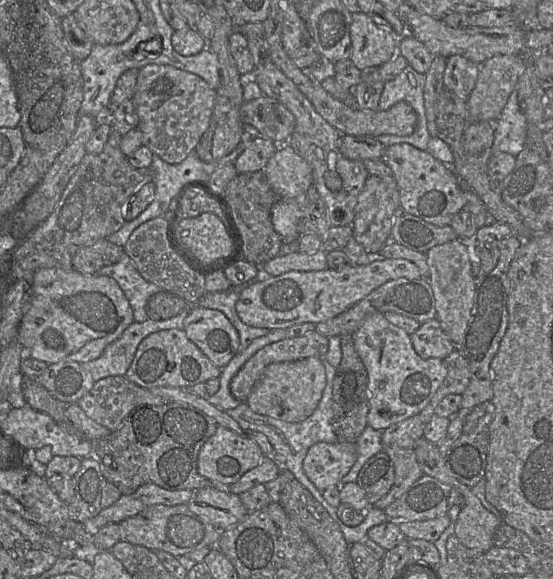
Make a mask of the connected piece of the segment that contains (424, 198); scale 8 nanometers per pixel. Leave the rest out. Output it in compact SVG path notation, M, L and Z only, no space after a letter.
M394 144L385 148L383 161L393 172L399 190L400 207L406 212L436 226L450 225L454 215L466 204L466 189L454 170L429 152L410 144Z

